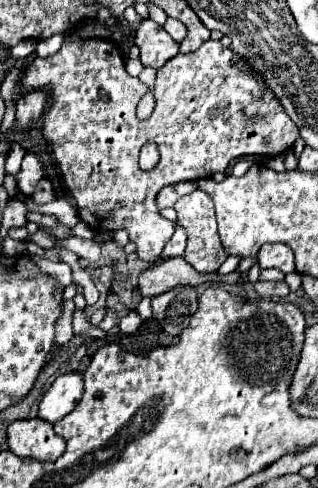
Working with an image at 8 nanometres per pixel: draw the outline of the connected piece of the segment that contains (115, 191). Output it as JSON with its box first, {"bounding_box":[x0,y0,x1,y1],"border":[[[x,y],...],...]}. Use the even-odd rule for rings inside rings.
{"bounding_box":[17,41,299,263],"border":[[[65,41],[55,55],[35,57],[29,61],[21,75],[17,93],[31,89],[49,91],[51,101],[43,119],[43,137],[53,143],[55,159],[69,191],[75,197],[81,221],[99,231],[127,229],[129,239],[137,245],[139,259],[155,263],[175,231],[175,223],[167,221],[159,215],[157,209],[153,209],[153,201],[159,189],[169,183],[207,179],[219,171],[225,171],[235,159],[241,157],[281,155],[285,149],[293,147],[295,139],[299,137],[297,125],[281,109],[281,103],[273,97],[273,93],[269,93],[269,89],[265,89],[259,81],[255,81],[251,73],[247,73],[247,67],[231,65],[239,59],[241,57],[231,53],[229,47],[223,47],[217,41],[207,41],[197,51],[187,55],[175,55],[157,71],[157,105],[147,121],[139,121],[135,117],[135,107],[147,93],[147,85],[125,71],[125,59],[115,41]],[[147,141],[157,143],[161,155],[159,163],[151,171],[139,169],[139,151]]]}

